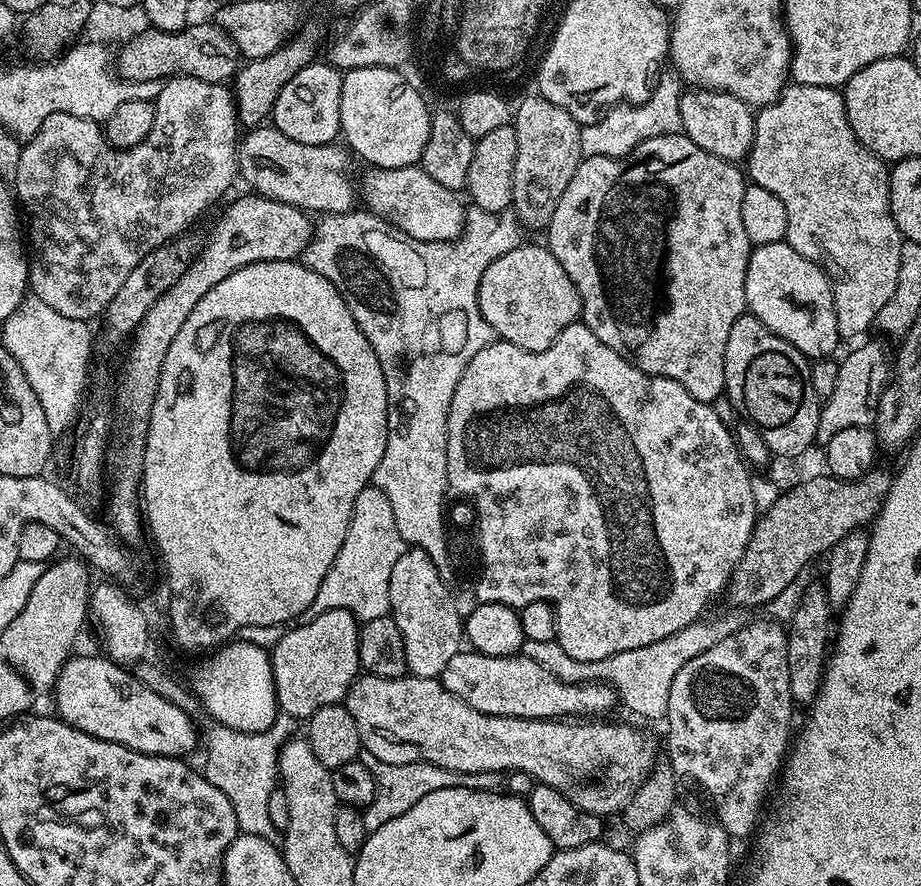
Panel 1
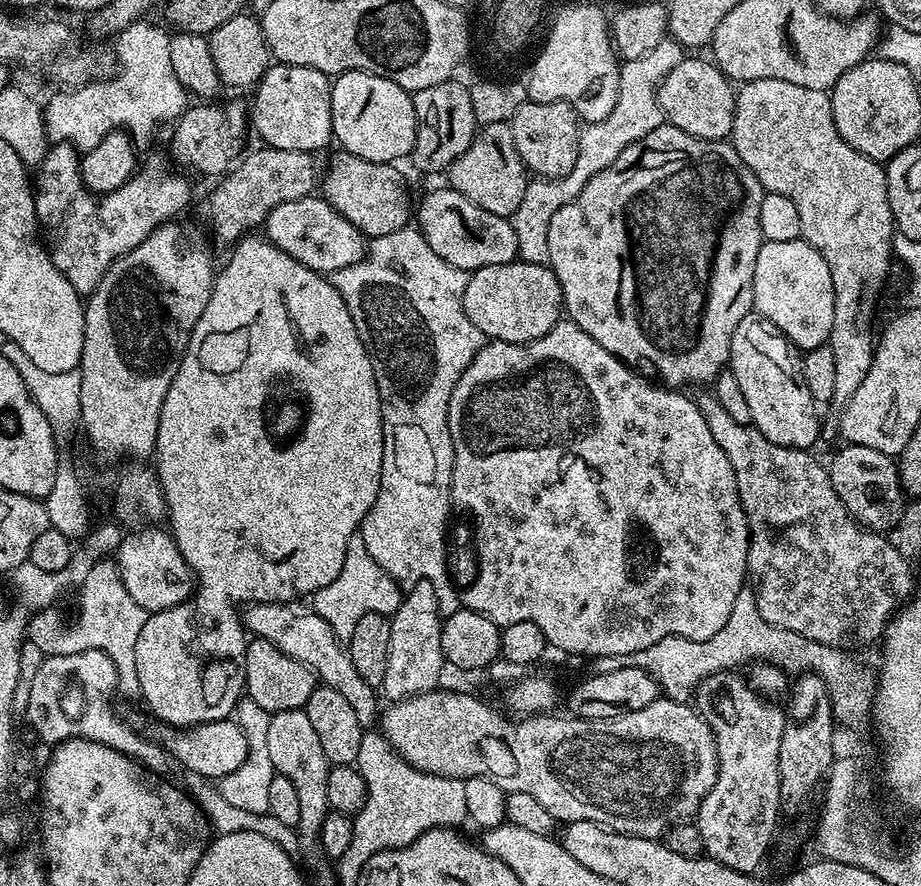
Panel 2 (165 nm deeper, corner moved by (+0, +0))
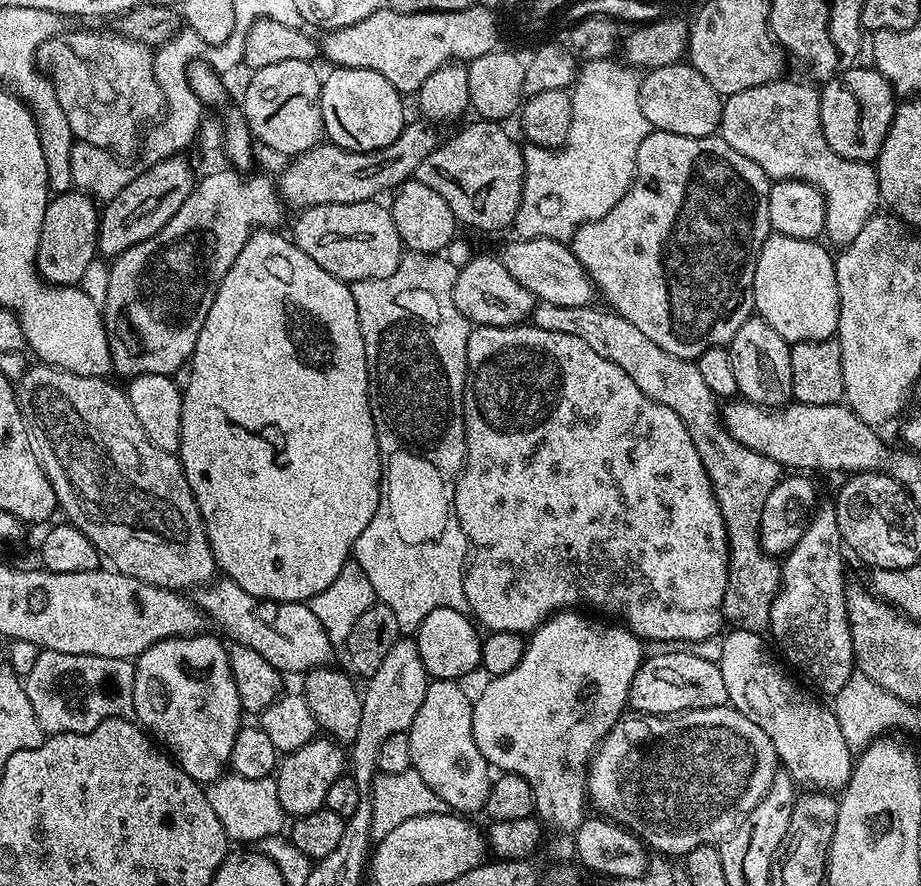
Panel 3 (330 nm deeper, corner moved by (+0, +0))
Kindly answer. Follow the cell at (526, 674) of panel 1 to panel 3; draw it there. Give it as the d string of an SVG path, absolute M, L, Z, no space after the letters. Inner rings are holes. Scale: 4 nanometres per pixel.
M660 652L640 663L638 674L630 682L628 708L646 716L669 716L691 708L713 708L728 704L722 670L715 659L695 656L692 652Z

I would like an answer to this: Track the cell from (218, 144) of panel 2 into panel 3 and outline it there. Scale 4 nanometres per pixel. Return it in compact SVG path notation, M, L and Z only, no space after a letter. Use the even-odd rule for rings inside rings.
M183 155L171 156L158 163L145 167L145 172L133 175L130 186L122 190L112 200L103 205L100 213L100 232L96 236L98 252L101 257L115 258L121 256L130 246L146 242L178 214L182 202L197 187L197 173L192 173L190 165L184 161Z

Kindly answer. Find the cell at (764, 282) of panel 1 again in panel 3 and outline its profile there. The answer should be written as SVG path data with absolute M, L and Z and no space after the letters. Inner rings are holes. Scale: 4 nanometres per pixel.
M769 235L756 259L754 270L755 311L789 345L803 340L831 340L840 317L836 261L823 243L789 236Z

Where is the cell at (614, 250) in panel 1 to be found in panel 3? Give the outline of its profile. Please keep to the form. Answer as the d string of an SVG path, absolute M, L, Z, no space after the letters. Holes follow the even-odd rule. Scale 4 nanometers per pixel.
M652 130L646 138L642 138L642 146L638 146L636 176L618 206L614 206L610 214L582 225L572 236L570 247L580 265L588 272L589 278L594 281L595 291L604 295L603 303L611 311L626 318L626 322L634 322L634 326L638 326L638 330L642 330L642 334L646 334L646 338L650 338L654 346L662 346L666 354L674 354L683 360L695 360L706 350L731 345L734 334L738 334L738 326L742 326L742 322L746 322L754 314L752 287L756 259L772 232L768 213L769 187L770 181L766 173L754 162L750 162L750 158L738 154L738 150L734 150L734 146L730 146L718 134L690 138L682 134Z

